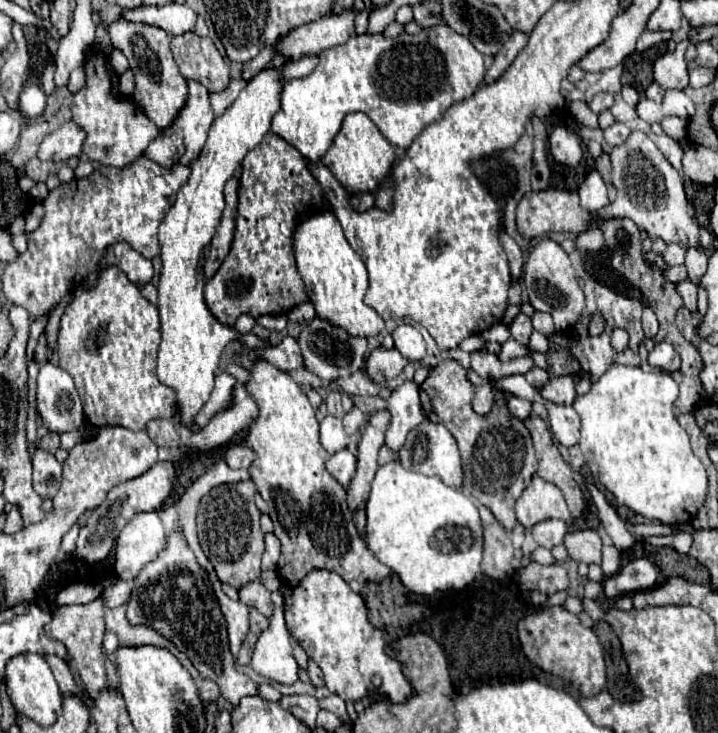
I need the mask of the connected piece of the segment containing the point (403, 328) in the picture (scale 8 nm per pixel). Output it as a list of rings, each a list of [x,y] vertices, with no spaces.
[[[398,325],[392,331],[392,337],[394,337],[394,347],[408,361],[422,361],[426,357],[426,343],[412,325]]]

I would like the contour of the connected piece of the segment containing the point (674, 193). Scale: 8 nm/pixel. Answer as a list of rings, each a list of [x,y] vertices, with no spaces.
[[[632,131],[622,145],[612,149],[610,159],[612,181],[618,195],[614,203],[596,213],[598,219],[628,217],[652,239],[662,237],[666,243],[682,243],[682,247],[700,245],[698,225],[688,213],[688,201],[680,173],[666,161],[660,149],[642,131]]]

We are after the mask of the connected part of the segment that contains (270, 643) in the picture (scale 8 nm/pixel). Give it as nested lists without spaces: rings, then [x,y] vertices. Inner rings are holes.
[[[272,593],[272,603],[274,613],[270,617],[270,625],[258,637],[250,665],[256,673],[260,673],[270,681],[294,685],[298,681],[298,663],[292,655],[290,635],[284,623],[282,597],[278,593]]]

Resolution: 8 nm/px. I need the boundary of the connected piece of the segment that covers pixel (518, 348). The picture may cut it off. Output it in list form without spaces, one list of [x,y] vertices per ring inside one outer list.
[[[510,339],[510,341],[506,341],[504,345],[502,345],[502,353],[500,353],[500,359],[504,359],[504,361],[508,361],[508,359],[516,359],[516,357],[532,357],[534,361],[544,361],[541,367],[547,367],[546,355],[544,353],[538,353],[538,351],[534,351],[534,349],[530,349],[530,347],[526,347],[526,345],[522,345],[522,343],[518,343],[516,339]]]

